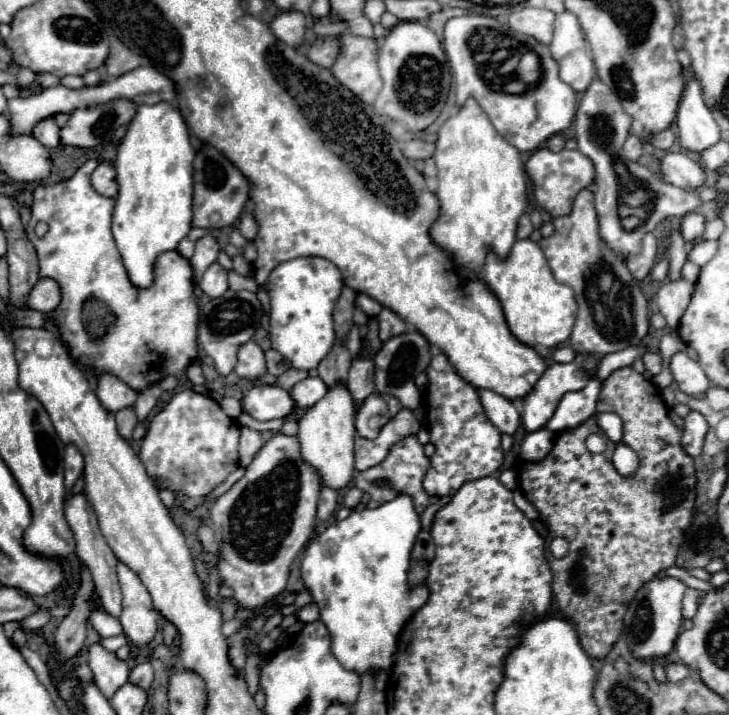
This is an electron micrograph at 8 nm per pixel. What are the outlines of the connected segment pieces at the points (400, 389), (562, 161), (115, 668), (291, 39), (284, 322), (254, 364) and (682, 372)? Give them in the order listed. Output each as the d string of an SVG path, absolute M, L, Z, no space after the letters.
M408 331L404 335L388 339L382 345L380 353L374 357L374 363L376 363L376 393L382 397L392 395L404 407L416 409L420 405L420 391L414 385L414 379L418 373L426 371L426 367L430 363L430 345L424 339L424 335L418 331Z
M542 147L526 161L526 173L534 183L534 197L538 205L544 207L552 217L562 217L572 211L574 197L594 181L594 163L576 149L562 149L552 153L550 149Z
M100 643L88 649L88 665L94 673L94 683L108 699L128 681L126 661L118 659L116 653L106 651Z
M298 11L280 13L280 15L270 23L272 33L274 33L280 41L284 41L286 45L296 47L296 49L306 45L306 39L304 39L306 27L308 27L306 15L304 15L304 13L298 13Z
M298 257L280 263L272 273L264 289L270 293L270 341L272 349L280 351L294 369L316 369L322 357L334 345L332 311L344 287L340 269L322 257Z
M248 341L246 345L242 345L242 349L238 351L238 365L234 369L240 377L246 377L250 381L258 381L260 377L264 377L266 371L266 359L264 359L264 351L254 343Z
M678 351L670 357L670 371L680 391L692 397L700 397L710 389L710 379L702 371L702 367L692 361L684 351Z

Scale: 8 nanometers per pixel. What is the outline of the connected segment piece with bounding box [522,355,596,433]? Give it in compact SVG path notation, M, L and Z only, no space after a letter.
M576 355L576 359L572 363L552 363L552 365L548 365L544 375L536 381L534 389L522 399L522 403L524 403L524 411L522 411L524 413L524 417L522 417L524 431L532 433L532 431L538 431L538 429L546 427L546 423L554 415L562 395L568 393L568 391L582 389L586 385L586 381L588 381L586 371L592 369L592 367L596 367L596 359L590 357L590 355Z

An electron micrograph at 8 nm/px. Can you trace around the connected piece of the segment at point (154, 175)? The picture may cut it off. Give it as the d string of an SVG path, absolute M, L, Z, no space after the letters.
M168 101L140 105L118 145L116 181L120 185L112 221L112 233L122 255L130 281L136 287L152 285L154 261L160 253L172 251L188 235L192 221L192 161L196 151L190 145L182 113Z

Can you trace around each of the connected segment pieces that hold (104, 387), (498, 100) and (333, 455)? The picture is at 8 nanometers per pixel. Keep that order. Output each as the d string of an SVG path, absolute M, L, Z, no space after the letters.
M104 375L98 381L98 399L106 411L120 411L126 407L134 407L136 403L136 391L130 389L124 381L116 379L114 375Z
M473 11L464 17L454 17L446 23L444 49L446 49L446 53L450 53L448 61L450 61L454 83L456 83L456 105L460 107L460 105L464 105L464 101L468 97L474 97L480 103L480 107L484 109L484 113L490 117L490 121L494 123L498 133L502 137L506 137L508 143L512 143L518 151L534 151L540 145L544 145L548 137L570 127L570 123L574 119L574 109L576 109L576 93L574 93L574 89L570 89L570 85L560 81L558 69L554 65L554 59L550 57L548 45L542 45L542 43L528 47L530 51L536 51L540 55L540 61L544 67L544 75L540 77L538 83L530 85L530 89L522 95L490 91L490 87L484 83L482 75L474 73L474 61L470 61L470 49L466 49L466 33L470 33L470 29L474 29L474 25L486 25L486 17L492 17L492 15L482 15L482 13Z
M338 385L334 389L328 389L328 393L308 409L308 413L298 423L298 441L300 441L300 453L304 461L308 461L324 487L330 487L334 491L344 489L352 477L354 477L354 401L344 385Z

